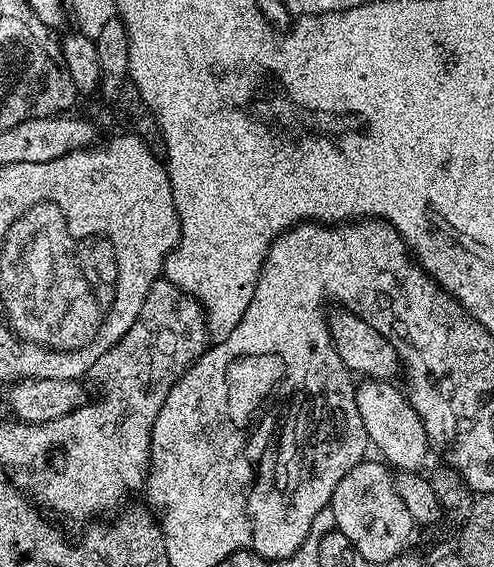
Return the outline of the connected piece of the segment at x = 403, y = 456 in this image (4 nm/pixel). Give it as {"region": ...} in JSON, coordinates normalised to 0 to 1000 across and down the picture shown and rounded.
{"region":[[[733,668],[721,679],[727,730],[747,767],[747,781],[765,790],[769,810],[781,820],[814,832],[844,832],[872,799],[872,785],[848,730],[830,713],[826,697],[785,670]]]}

